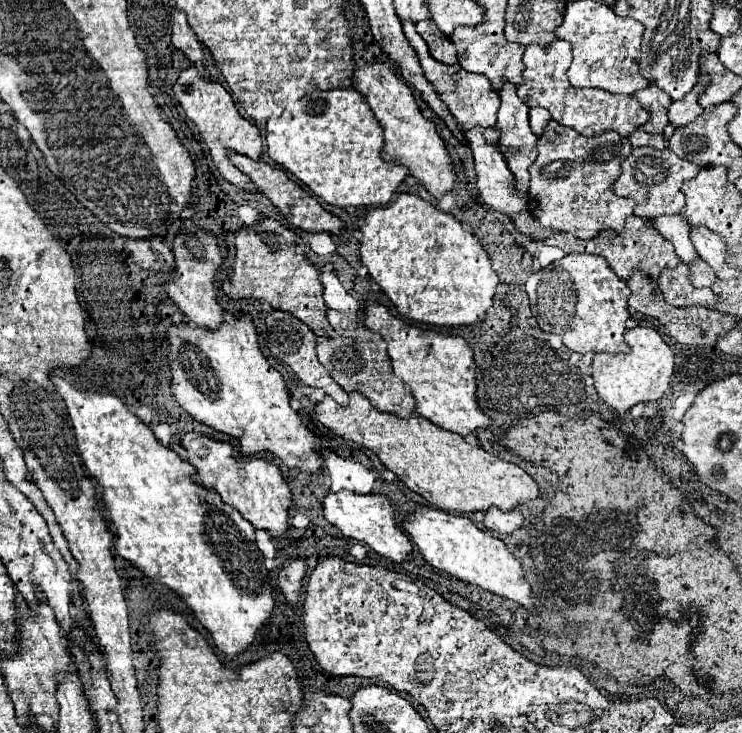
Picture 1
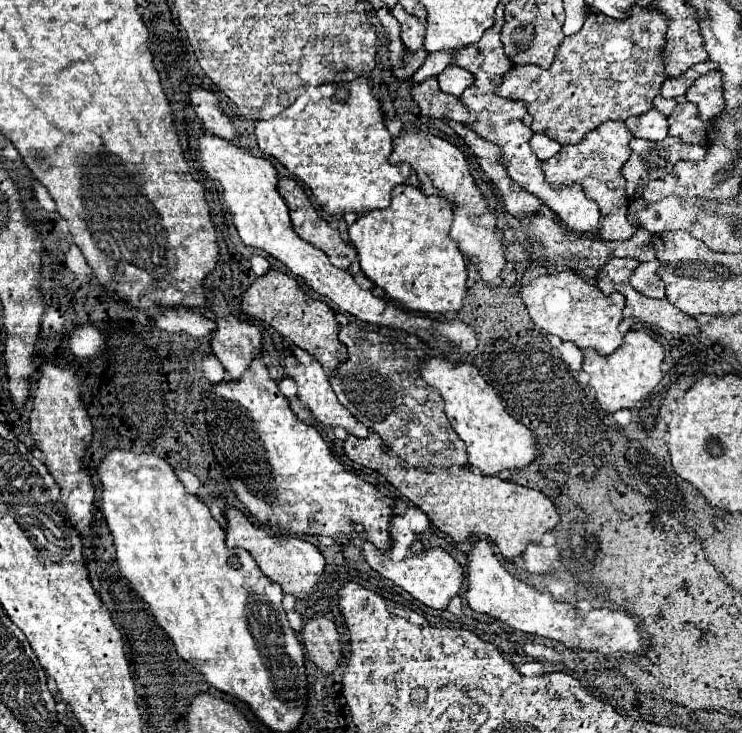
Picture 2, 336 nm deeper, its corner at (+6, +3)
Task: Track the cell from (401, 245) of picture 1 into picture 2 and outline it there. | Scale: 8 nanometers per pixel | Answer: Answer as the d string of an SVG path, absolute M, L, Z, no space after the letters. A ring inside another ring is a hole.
M402 184L402 186L396 186L392 190L392 204L386 208L386 210L372 210L364 216L360 216L352 226L350 226L350 242L358 248L358 260L360 260L360 266L362 266L362 272L376 284L380 286L392 300L400 302L404 308L408 310L416 310L416 312L456 312L462 308L462 302L464 302L464 296L466 296L466 260L464 256L460 254L458 250L458 242L450 238L450 226L452 226L452 206L446 198L442 196L426 196L422 194L420 188L414 188L414 186L408 186L408 184Z

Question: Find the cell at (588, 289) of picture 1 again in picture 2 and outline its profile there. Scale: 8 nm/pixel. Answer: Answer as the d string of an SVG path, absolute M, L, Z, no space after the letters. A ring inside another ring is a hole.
M558 272L534 278L522 288L522 302L528 308L534 324L548 334L574 342L582 350L592 348L598 354L608 356L624 342L624 334L618 330L624 312L622 294L614 292L612 296L604 296L596 286L590 286L576 272Z

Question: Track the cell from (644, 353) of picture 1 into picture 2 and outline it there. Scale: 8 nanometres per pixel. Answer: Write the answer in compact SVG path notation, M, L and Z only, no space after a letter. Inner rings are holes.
M630 330L626 334L624 344L610 356L600 356L594 350L584 350L584 372L590 374L590 386L596 390L596 400L600 402L602 410L606 412L616 412L622 408L634 408L634 404L640 400L647 398L649 394L660 384L662 380L662 370L660 364L664 360L664 346L660 342L656 342L650 334L642 332L642 330Z

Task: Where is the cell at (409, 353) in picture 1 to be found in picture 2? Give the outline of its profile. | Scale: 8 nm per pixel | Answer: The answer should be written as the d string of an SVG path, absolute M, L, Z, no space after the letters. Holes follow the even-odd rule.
M432 358L420 364L420 374L444 398L446 416L468 448L470 466L478 468L484 476L496 476L502 470L522 470L542 454L534 434L506 412L494 388L474 366L454 366L448 360Z

